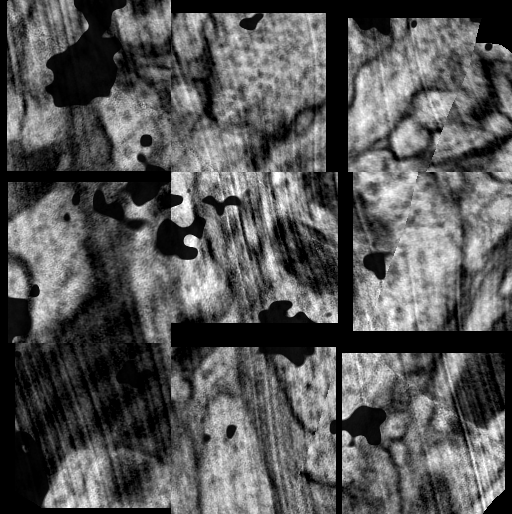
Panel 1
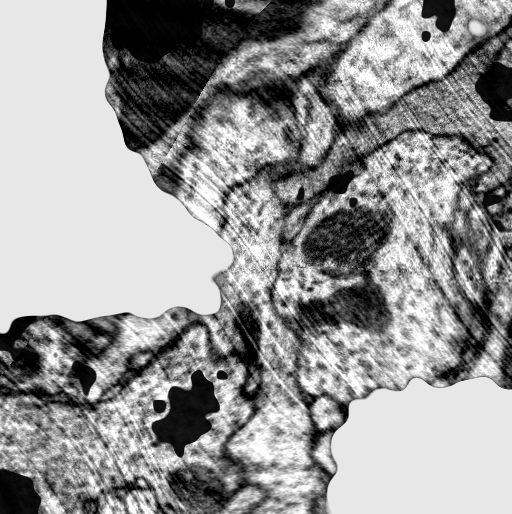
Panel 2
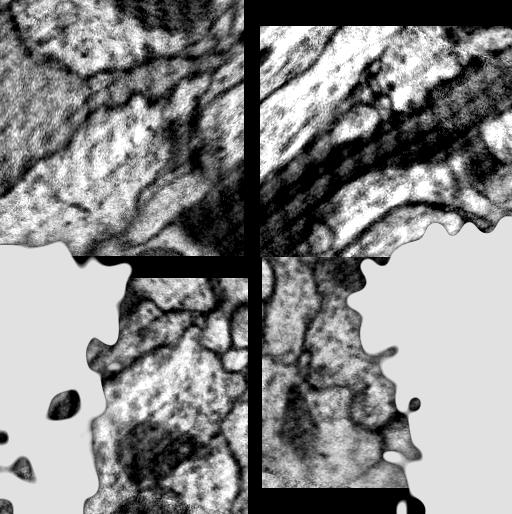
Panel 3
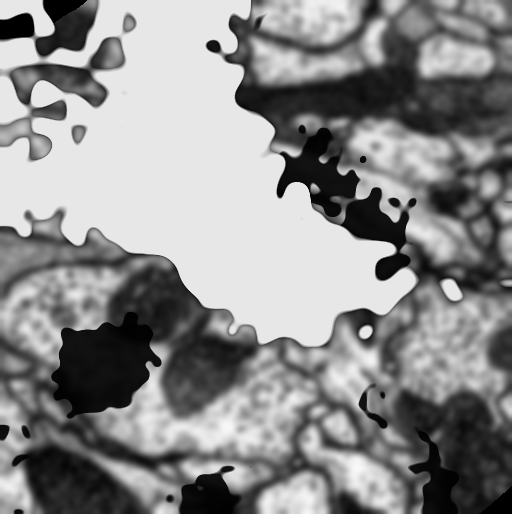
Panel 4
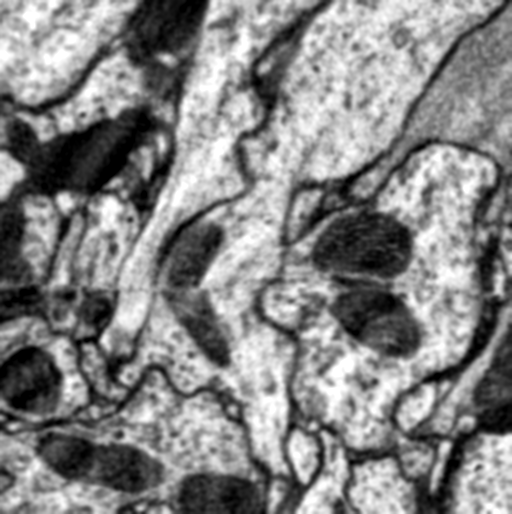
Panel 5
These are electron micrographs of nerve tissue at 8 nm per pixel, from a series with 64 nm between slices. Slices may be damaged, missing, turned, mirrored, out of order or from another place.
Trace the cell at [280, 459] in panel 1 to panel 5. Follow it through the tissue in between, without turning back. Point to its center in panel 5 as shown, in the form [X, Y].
[476, 99]

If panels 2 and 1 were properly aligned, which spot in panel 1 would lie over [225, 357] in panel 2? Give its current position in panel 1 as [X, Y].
[262, 115]

